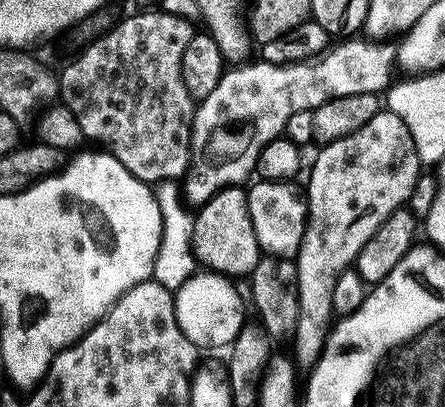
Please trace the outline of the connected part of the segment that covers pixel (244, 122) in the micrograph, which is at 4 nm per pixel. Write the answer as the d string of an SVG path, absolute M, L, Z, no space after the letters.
M368 38L360 39L345 39L337 43L340 44L337 48L329 47L319 58L298 64L248 62L225 71L218 86L214 86L214 91L199 101L192 117L192 156L188 159L188 171L182 177L183 199L189 205L199 206L224 188L243 185L243 180L255 173L258 154L262 154L264 147L283 133L290 114L298 114L298 110L317 108L322 106L322 102L342 98L346 94L383 93L390 84L388 52L383 43L373 42Z

